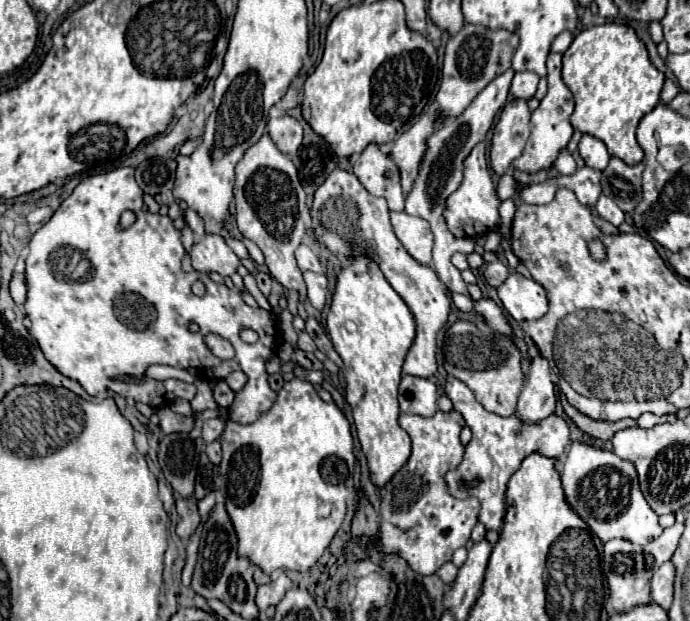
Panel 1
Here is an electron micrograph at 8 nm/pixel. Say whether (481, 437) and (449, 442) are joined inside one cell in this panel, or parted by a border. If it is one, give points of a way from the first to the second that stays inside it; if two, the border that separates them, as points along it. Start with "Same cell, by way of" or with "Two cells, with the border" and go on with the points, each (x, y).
Two cells, with the border (465, 447), (462, 463), (457, 467), (457, 470), (449, 471), (445, 475), (449, 493), (456, 497)

